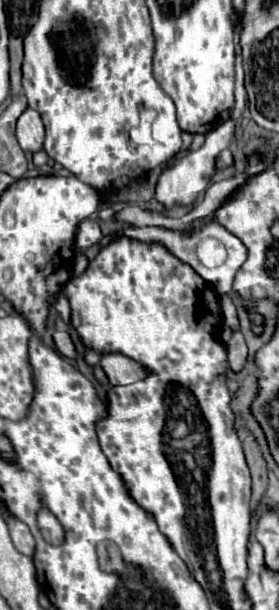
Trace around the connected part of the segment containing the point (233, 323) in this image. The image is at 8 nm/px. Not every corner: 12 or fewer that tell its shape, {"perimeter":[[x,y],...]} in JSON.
{"perimeter":[[229,295],[220,297],[223,322],[240,327],[237,310]]}

